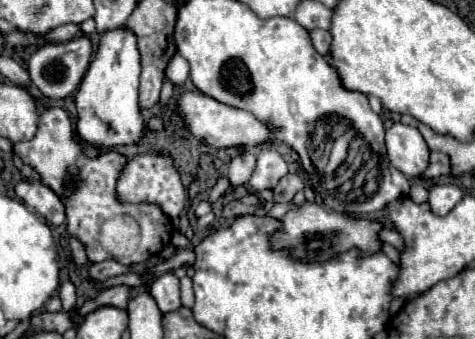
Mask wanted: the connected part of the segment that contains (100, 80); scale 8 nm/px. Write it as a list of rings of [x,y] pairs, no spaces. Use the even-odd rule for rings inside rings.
[[[114,28],[100,36],[96,56],[90,62],[86,76],[76,94],[78,108],[78,134],[92,146],[114,148],[136,144],[146,134],[146,126],[138,106],[138,76],[140,52],[138,38],[128,28]]]

